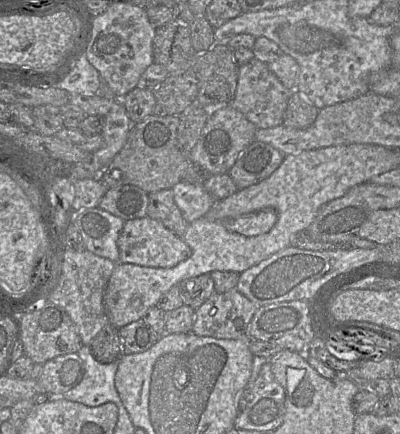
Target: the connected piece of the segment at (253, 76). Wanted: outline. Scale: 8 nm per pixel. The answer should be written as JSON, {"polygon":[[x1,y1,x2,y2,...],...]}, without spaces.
{"polygon":[[254,58,238,67,238,83,231,106,240,111,258,129,267,129,283,124,285,111,292,92,288,90,268,64]]}

